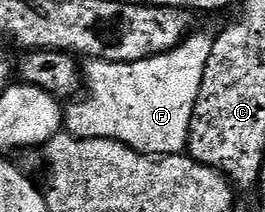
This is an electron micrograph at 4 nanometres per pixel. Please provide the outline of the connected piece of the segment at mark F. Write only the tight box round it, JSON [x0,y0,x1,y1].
[63,32,213,156]

